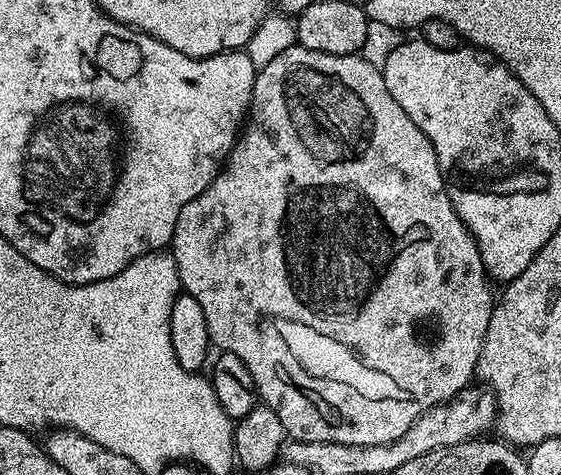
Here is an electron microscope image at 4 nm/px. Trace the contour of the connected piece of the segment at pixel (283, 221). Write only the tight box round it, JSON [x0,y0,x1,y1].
[172,46,496,446]

